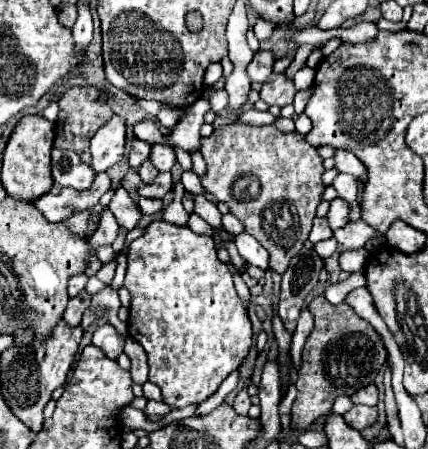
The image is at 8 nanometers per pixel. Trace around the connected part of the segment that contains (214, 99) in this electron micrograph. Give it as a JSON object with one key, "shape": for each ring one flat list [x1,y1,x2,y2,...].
{"shape":[[213,90,209,94,209,104,211,104,213,112,221,112,227,106,227,94,225,94,225,90]]}

